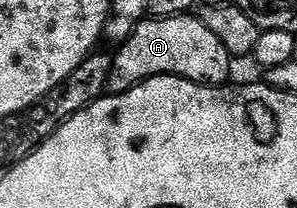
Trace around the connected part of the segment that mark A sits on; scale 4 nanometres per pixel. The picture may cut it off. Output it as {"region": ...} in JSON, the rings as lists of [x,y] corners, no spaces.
{"region":[[[154,16],[139,24],[129,38],[117,47],[110,77],[110,90],[130,90],[157,74],[175,74],[177,78],[187,78],[200,83],[201,86],[220,86],[231,81],[230,65],[232,59],[228,48],[220,44],[220,39],[204,25],[201,17]]]}

